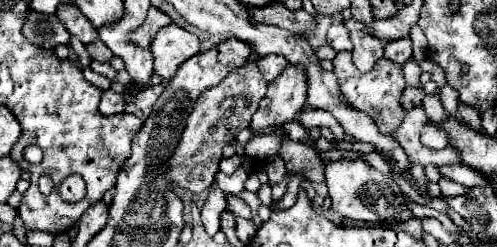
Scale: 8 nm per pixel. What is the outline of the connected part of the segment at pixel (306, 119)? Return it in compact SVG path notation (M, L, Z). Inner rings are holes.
M309 110L309 112L301 112L299 116L299 124L305 128L305 130L311 130L315 126L325 126L329 128L337 141L343 140L345 132L341 130L341 125L325 110Z

